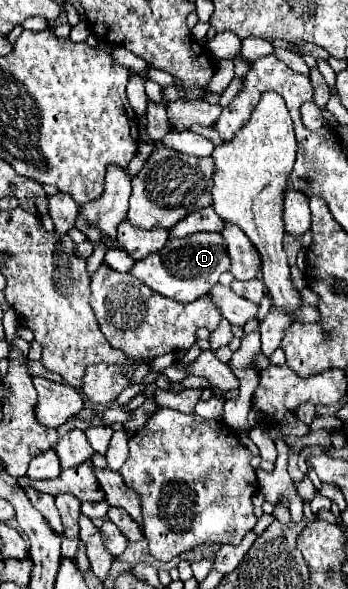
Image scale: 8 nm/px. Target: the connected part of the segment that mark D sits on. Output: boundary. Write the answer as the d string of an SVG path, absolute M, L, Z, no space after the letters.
M199 232L187 238L169 240L165 248L157 254L149 254L149 258L137 260L131 268L131 274L145 282L151 290L177 300L177 302L193 302L199 296L205 296L217 282L223 272L229 270L229 256L217 232Z

